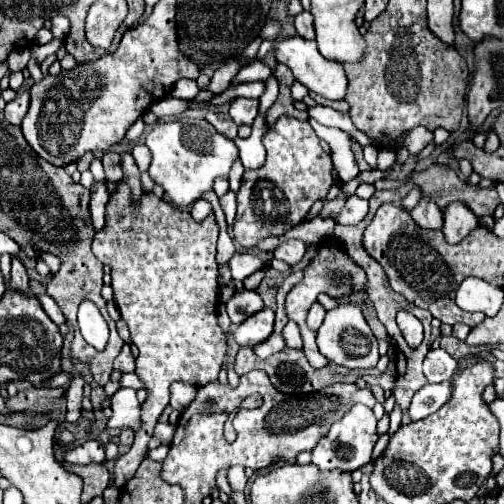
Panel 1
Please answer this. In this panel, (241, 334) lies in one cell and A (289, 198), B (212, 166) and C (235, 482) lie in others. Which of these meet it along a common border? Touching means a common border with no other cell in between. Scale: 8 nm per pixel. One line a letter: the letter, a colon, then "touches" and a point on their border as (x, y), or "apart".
A: apart
B: apart
C: apart

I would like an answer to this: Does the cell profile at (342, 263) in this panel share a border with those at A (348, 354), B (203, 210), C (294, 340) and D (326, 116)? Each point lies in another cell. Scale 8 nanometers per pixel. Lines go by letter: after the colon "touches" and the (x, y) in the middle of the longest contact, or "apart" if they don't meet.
A: touches (319, 349)
B: apart
C: touches (299, 331)
D: apart

